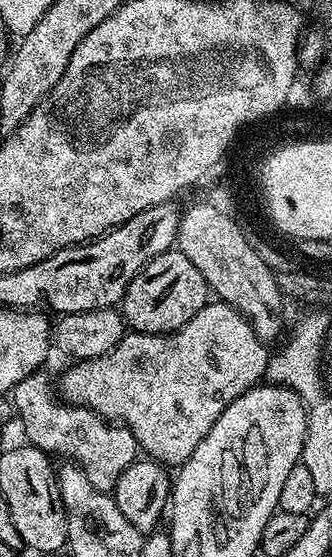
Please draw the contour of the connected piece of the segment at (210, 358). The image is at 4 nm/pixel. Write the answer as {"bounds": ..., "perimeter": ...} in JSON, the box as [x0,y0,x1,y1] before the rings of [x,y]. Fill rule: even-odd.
{"bounds":[59,301,271,465],"perimeter":[[[210,301],[185,327],[165,335],[148,335],[130,330],[105,355],[74,362],[59,379],[59,395],[74,407],[87,407],[102,419],[126,427],[135,437],[138,448],[148,458],[162,465],[180,465],[195,453],[195,445],[211,433],[211,425],[219,421],[219,413],[243,393],[265,379],[271,358],[270,348],[251,329],[245,316],[234,307],[220,301]]]}

